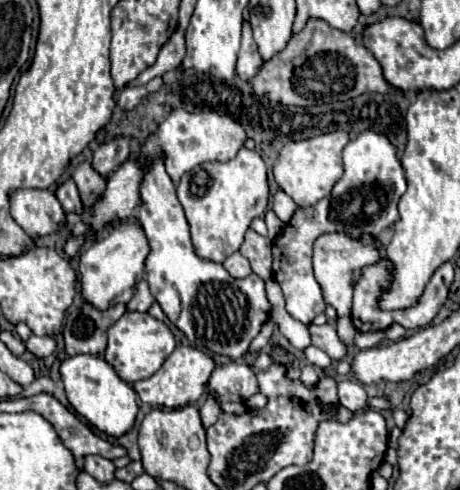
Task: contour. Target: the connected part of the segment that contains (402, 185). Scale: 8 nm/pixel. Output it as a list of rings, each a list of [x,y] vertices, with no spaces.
[[[364,130],[344,148],[344,176],[336,182],[330,196],[322,198],[316,206],[298,208],[284,228],[282,236],[274,242],[278,256],[274,256],[274,278],[282,286],[286,310],[302,324],[310,324],[314,316],[322,314],[326,304],[322,290],[316,284],[312,268],[312,246],[324,232],[340,232],[350,238],[364,234],[380,236],[382,230],[392,228],[398,220],[398,200],[406,192],[406,174],[396,156],[396,146],[386,134]]]

